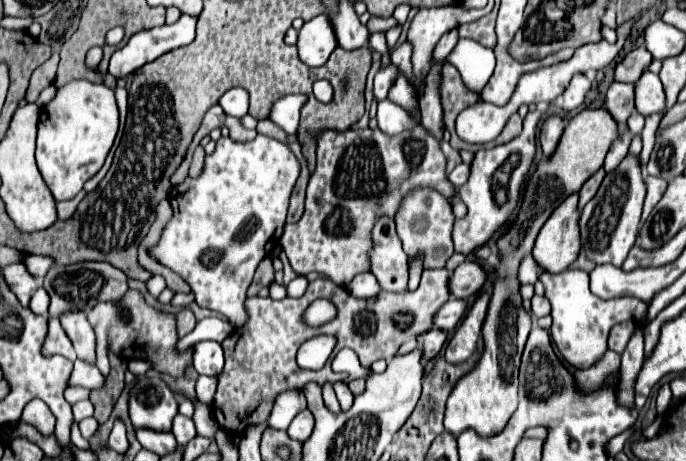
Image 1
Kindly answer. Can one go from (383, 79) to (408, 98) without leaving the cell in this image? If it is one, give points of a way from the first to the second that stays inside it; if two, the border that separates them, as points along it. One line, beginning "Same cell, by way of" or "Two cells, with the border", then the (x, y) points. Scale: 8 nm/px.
Two cells, with the border (387, 97), (391, 85), (394, 83), (396, 76), (398, 76), (399, 69)

